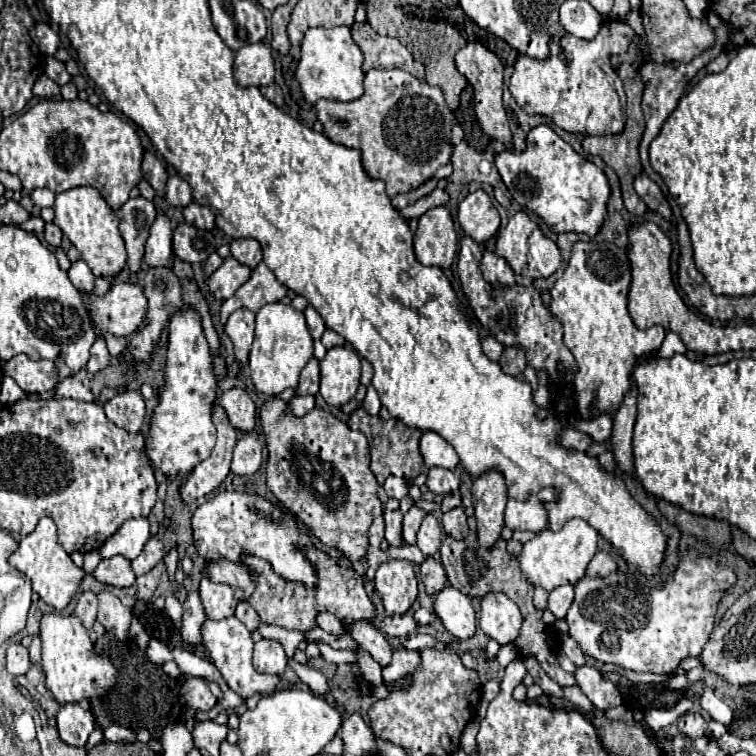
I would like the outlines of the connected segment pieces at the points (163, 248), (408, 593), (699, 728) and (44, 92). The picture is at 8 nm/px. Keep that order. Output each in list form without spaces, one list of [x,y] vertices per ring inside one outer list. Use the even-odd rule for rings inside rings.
[[[157,215],[149,239],[145,243],[145,257],[143,261],[147,267],[169,267],[173,249],[171,249],[171,225],[165,215]]]
[[[385,561],[375,573],[375,589],[389,614],[403,615],[417,599],[417,578],[409,561]]]
[[[687,713],[687,715],[679,717],[677,729],[681,735],[685,735],[689,739],[697,739],[707,733],[707,721],[699,713]]]
[[[41,75],[33,85],[33,95],[45,97],[45,99],[57,99],[61,95],[59,91],[61,91],[59,85],[53,79],[49,79],[47,75]]]

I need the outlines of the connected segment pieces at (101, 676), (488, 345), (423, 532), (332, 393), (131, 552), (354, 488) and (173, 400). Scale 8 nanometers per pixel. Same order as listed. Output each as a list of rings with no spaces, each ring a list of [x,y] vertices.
[[[49,613],[41,617],[39,637],[43,643],[41,649],[41,665],[47,677],[47,689],[59,703],[73,703],[81,699],[101,697],[111,685],[115,685],[115,665],[93,653],[93,643],[89,639],[89,631],[83,627],[79,617],[75,615],[57,615]]]
[[[487,335],[487,337],[483,339],[483,353],[485,353],[491,361],[497,361],[497,359],[501,357],[501,353],[503,353],[503,345],[501,345],[495,337]]]
[[[427,513],[423,523],[421,523],[421,529],[417,533],[419,551],[423,555],[435,555],[441,547],[441,535],[443,535],[443,531],[441,531],[439,521],[431,513]]]
[[[333,347],[321,361],[321,395],[331,407],[349,403],[359,387],[361,363],[351,347]]]
[[[127,519],[113,537],[105,541],[101,547],[101,557],[115,557],[123,555],[125,559],[135,559],[141,551],[147,539],[151,537],[149,533],[149,521],[147,519]]]
[[[271,397],[259,411],[269,459],[267,459],[267,487],[271,493],[297,515],[319,539],[331,549],[339,549],[347,559],[359,561],[367,553],[367,531],[375,515],[383,513],[383,503],[377,497],[379,483],[369,469],[369,443],[363,433],[349,429],[343,421],[323,409],[311,409],[303,417],[287,411],[287,401]]]
[[[183,307],[169,323],[163,379],[165,385],[159,393],[157,407],[153,409],[143,451],[147,463],[155,471],[163,473],[167,479],[181,481],[181,477],[187,477],[203,459],[209,457],[215,445],[215,425],[211,421],[211,413],[219,395],[211,351],[205,341],[203,327],[199,325],[199,315],[193,309]]]

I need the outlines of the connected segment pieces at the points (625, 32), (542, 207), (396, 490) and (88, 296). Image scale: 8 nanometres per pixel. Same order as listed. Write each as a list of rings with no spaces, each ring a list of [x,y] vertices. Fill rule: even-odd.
[[[607,21],[591,41],[565,35],[559,43],[551,41],[551,55],[545,61],[521,55],[511,75],[509,91],[527,115],[545,115],[567,133],[617,135],[625,127],[623,83],[611,66],[610,57],[629,49],[635,31],[625,21]],[[559,53],[567,59],[561,61]],[[622,106],[622,107],[621,107]]]
[[[539,125],[539,127],[529,131],[527,149],[523,153],[503,151],[495,157],[495,165],[499,169],[499,175],[501,175],[503,183],[509,189],[511,197],[521,207],[527,207],[529,211],[537,213],[553,229],[561,227],[559,231],[575,231],[575,233],[585,233],[589,237],[595,237],[599,233],[603,221],[607,219],[607,201],[609,201],[609,195],[611,195],[611,187],[609,187],[609,181],[607,181],[605,173],[599,167],[595,167],[593,163],[589,163],[585,157],[581,157],[569,143],[565,143],[547,125]]]
[[[387,477],[387,481],[383,483],[383,489],[387,493],[387,497],[393,497],[393,499],[403,499],[409,491],[409,481],[403,479],[403,477]]]
[[[113,283],[111,289],[99,297],[95,293],[81,293],[83,303],[91,315],[93,331],[111,333],[115,337],[129,337],[147,313],[147,297],[141,285]]]

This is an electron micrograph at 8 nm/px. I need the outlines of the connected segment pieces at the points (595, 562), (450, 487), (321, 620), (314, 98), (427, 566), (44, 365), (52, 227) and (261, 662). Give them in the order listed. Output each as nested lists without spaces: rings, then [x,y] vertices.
[[[599,551],[599,553],[591,559],[585,575],[587,575],[587,577],[605,577],[605,575],[609,575],[613,569],[617,569],[617,563],[615,563],[613,555],[607,553],[607,551]]]
[[[431,467],[427,475],[427,483],[431,493],[437,495],[449,495],[459,489],[459,479],[453,475],[453,471],[443,469],[443,467]]]
[[[323,611],[323,613],[317,615],[317,625],[319,625],[321,629],[325,629],[327,633],[335,633],[335,635],[343,633],[343,627],[341,627],[339,619],[337,619],[333,613],[327,613],[327,611]]]
[[[315,27],[305,33],[301,45],[301,59],[295,79],[301,85],[301,93],[307,103],[315,105],[321,97],[333,101],[355,101],[363,95],[363,53],[355,45],[349,27]]]
[[[427,557],[421,563],[421,579],[425,585],[425,591],[429,595],[435,595],[439,589],[443,589],[447,585],[447,575],[443,569],[443,563],[439,561],[439,557]]]
[[[15,355],[5,365],[5,375],[13,377],[15,383],[27,393],[47,393],[59,385],[57,367],[53,361],[33,361],[27,355]]]
[[[47,223],[47,227],[45,227],[47,243],[53,245],[53,247],[59,247],[61,245],[61,237],[63,237],[63,231],[55,223]]]
[[[271,639],[257,641],[255,653],[253,653],[253,667],[259,669],[261,673],[281,675],[287,667],[287,655],[285,655],[281,643],[271,641]]]

